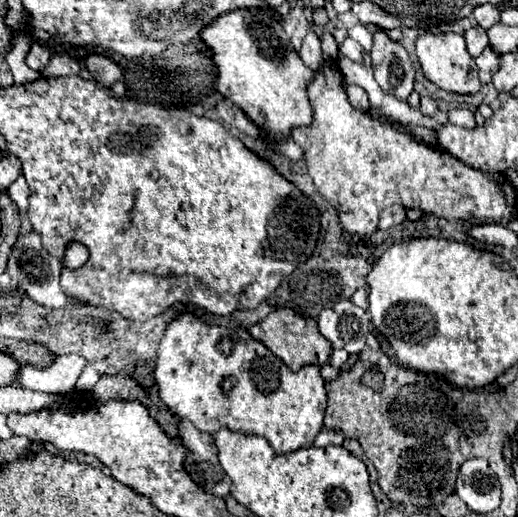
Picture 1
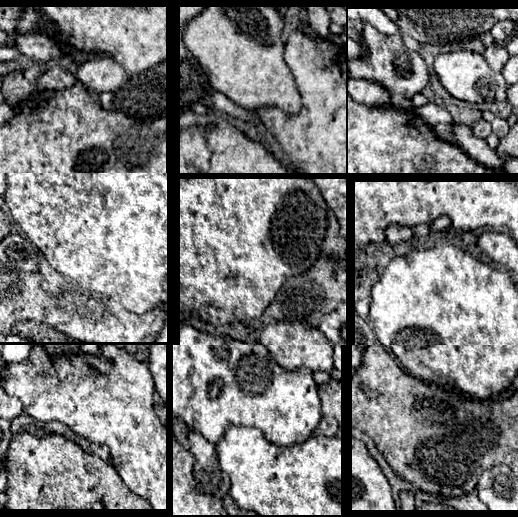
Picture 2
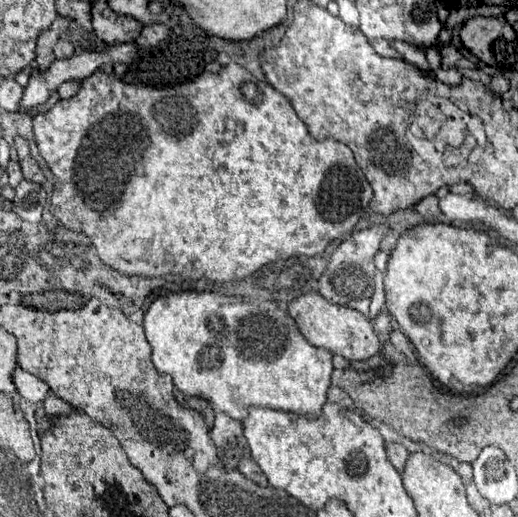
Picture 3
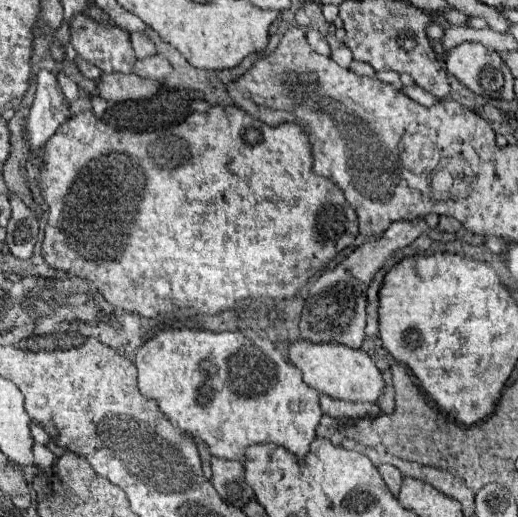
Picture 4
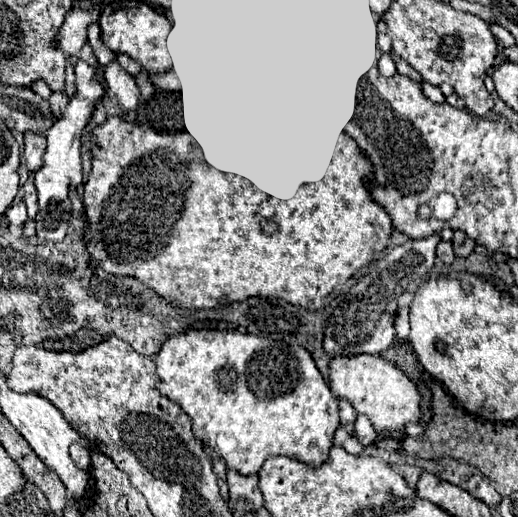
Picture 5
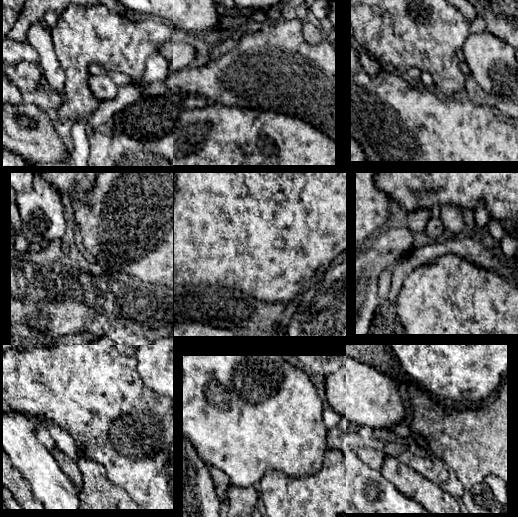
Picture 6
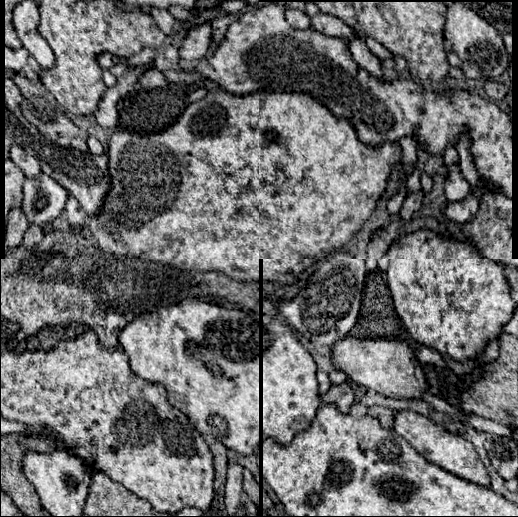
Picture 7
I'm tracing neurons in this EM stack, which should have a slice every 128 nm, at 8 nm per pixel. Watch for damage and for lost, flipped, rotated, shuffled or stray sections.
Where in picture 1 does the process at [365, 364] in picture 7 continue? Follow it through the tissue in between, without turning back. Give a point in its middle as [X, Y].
[295, 339]

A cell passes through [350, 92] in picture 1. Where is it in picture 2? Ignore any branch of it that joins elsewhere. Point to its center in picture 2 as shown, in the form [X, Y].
[363, 93]

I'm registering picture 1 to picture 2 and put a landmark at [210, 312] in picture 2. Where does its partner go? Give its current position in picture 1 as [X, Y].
[205, 302]

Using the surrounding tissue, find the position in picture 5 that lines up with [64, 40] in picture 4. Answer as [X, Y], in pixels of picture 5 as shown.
[100, 32]

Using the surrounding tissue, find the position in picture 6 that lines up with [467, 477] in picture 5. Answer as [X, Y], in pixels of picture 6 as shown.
[430, 469]

